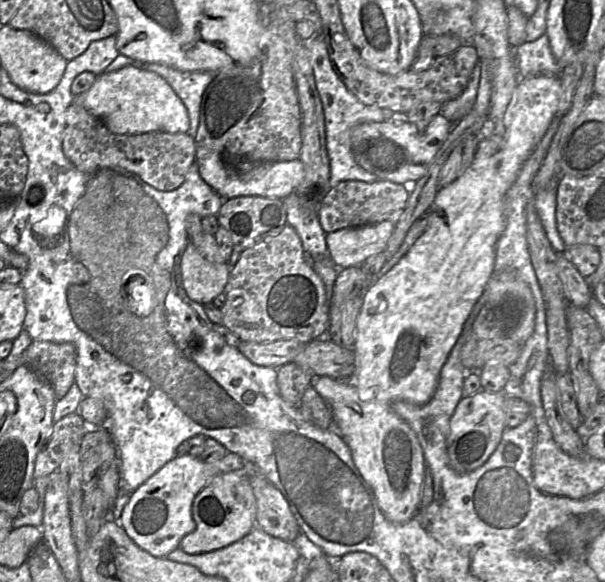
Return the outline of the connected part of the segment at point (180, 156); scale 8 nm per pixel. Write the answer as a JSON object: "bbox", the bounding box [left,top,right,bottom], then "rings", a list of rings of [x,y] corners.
{"bbox":[62,103,196,191],"rings":[[[78,103],[72,104],[65,113],[65,128],[62,139],[64,155],[81,172],[92,174],[101,168],[120,167],[139,176],[155,189],[170,191],[179,187],[185,180],[187,172],[196,163],[196,147],[194,138],[187,133],[168,133],[150,131],[141,134],[115,134],[97,117],[92,115]]]}

